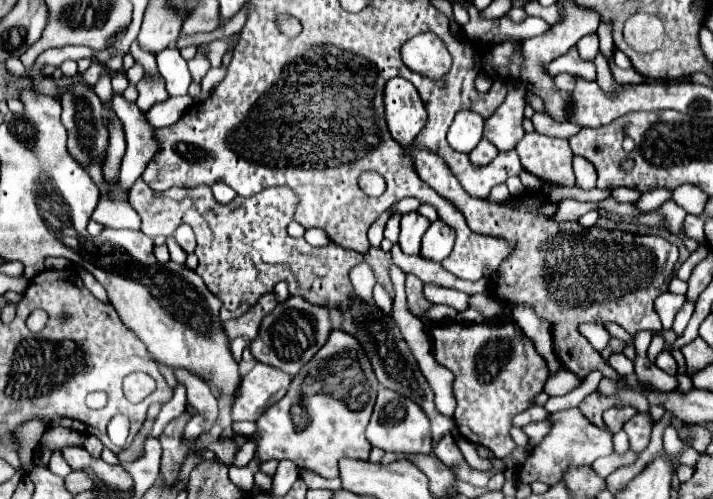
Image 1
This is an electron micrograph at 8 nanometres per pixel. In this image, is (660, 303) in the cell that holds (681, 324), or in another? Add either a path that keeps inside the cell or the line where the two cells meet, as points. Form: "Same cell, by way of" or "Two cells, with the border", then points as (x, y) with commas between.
Two cells, with the border (671, 330), (675, 318), (679, 313), (679, 310), (683, 307), (683, 304), (685, 303), (686, 297)

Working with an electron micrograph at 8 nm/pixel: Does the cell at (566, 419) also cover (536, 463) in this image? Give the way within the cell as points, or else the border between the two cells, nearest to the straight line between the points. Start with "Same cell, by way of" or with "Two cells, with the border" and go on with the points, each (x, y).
Same cell, by way of (542, 463)

